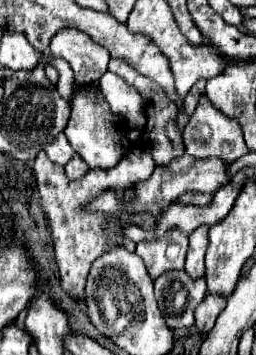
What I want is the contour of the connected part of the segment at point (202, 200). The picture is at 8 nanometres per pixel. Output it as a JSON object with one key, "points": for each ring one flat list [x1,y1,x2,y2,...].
{"points":[[184,193,178,197,178,203,182,205,196,205,196,207,206,207,210,205,214,195,208,195,208,193]]}

